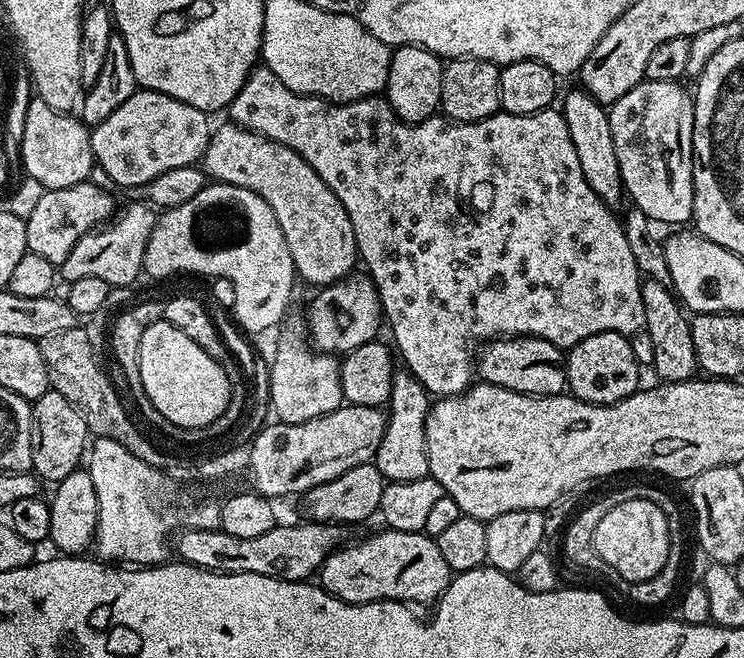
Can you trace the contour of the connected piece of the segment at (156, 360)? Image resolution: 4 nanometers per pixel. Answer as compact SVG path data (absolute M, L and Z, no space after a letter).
M159 320L154 326L146 326L146 334L142 334L142 346L140 347L140 375L142 386L148 395L148 404L156 407L156 412L164 420L177 424L181 430L189 428L208 428L210 422L214 422L220 416L225 415L228 404L232 401L230 394L230 382L226 378L226 370L198 346L198 342L186 338L182 330L170 326L170 322Z

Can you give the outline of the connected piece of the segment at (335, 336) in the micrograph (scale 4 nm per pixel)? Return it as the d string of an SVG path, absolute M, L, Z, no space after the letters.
M349 274L333 284L323 285L308 308L306 332L311 347L317 352L329 354L347 354L358 346L377 339L376 331L382 328L380 296L376 292L376 283L367 274Z

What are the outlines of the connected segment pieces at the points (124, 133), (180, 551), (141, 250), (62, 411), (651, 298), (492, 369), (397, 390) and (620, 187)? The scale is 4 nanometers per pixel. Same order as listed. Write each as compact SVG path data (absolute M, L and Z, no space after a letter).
M138 90L106 122L91 129L95 163L124 188L143 189L144 185L168 170L190 167L201 159L208 145L209 113L161 92Z
M299 522L300 524L276 523L266 534L258 538L234 538L234 534L221 532L219 528L190 528L181 531L180 537L175 537L174 552L181 561L205 568L211 572L225 572L226 574L266 574L279 580L303 580L315 577L319 573L324 559L345 543L345 529L338 524L313 524Z
M147 203L128 204L119 209L111 217L110 222L92 229L66 254L66 258L58 266L61 277L71 282L78 278L102 278L102 282L111 284L113 289L120 290L127 284L135 282L144 272L144 255L150 242L150 234L158 219L157 213Z
M49 390L32 405L32 472L41 481L59 482L81 467L90 444L90 433L83 415L62 398L62 394Z
M645 279L640 289L644 307L644 328L654 341L654 362L650 368L651 371L656 371L655 379L666 384L693 379L697 375L698 365L692 341L692 325L685 309L669 285Z
M537 336L496 338L478 356L478 376L481 381L497 384L506 390L527 396L559 396L568 386L568 366L565 353L558 346Z
M397 371L392 379L392 393L386 405L388 425L382 446L376 451L375 466L388 482L414 482L428 475L426 450L426 418L430 397L424 387L407 371Z
M573 87L573 92L564 96L562 111L566 130L570 130L570 142L574 142L574 150L578 150L578 162L582 162L582 174L586 174L586 182L590 182L590 190L598 194L598 198L609 206L616 206L625 199L624 183L618 166L618 154L614 150L614 134L610 130L609 109L599 104L596 99L583 88Z

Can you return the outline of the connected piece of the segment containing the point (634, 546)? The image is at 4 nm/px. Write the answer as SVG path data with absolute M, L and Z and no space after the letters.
M634 500L611 507L595 527L592 549L602 558L605 569L617 572L629 585L654 578L666 566L670 550L670 530L666 514L648 500Z

